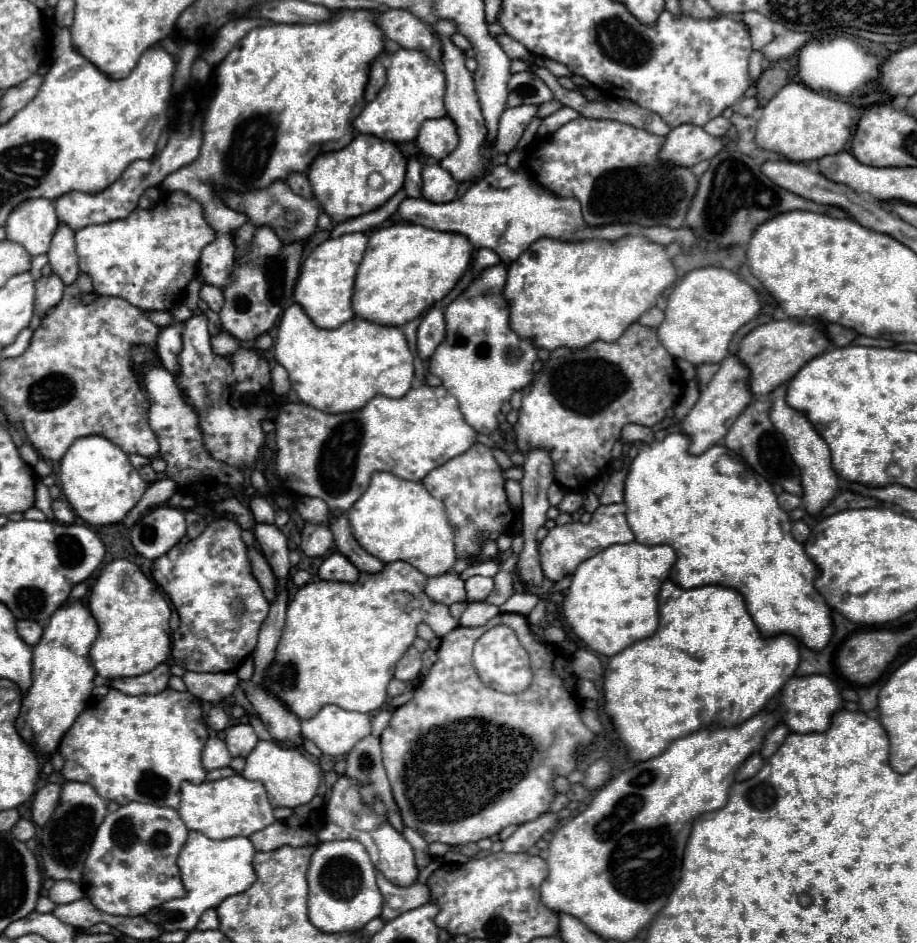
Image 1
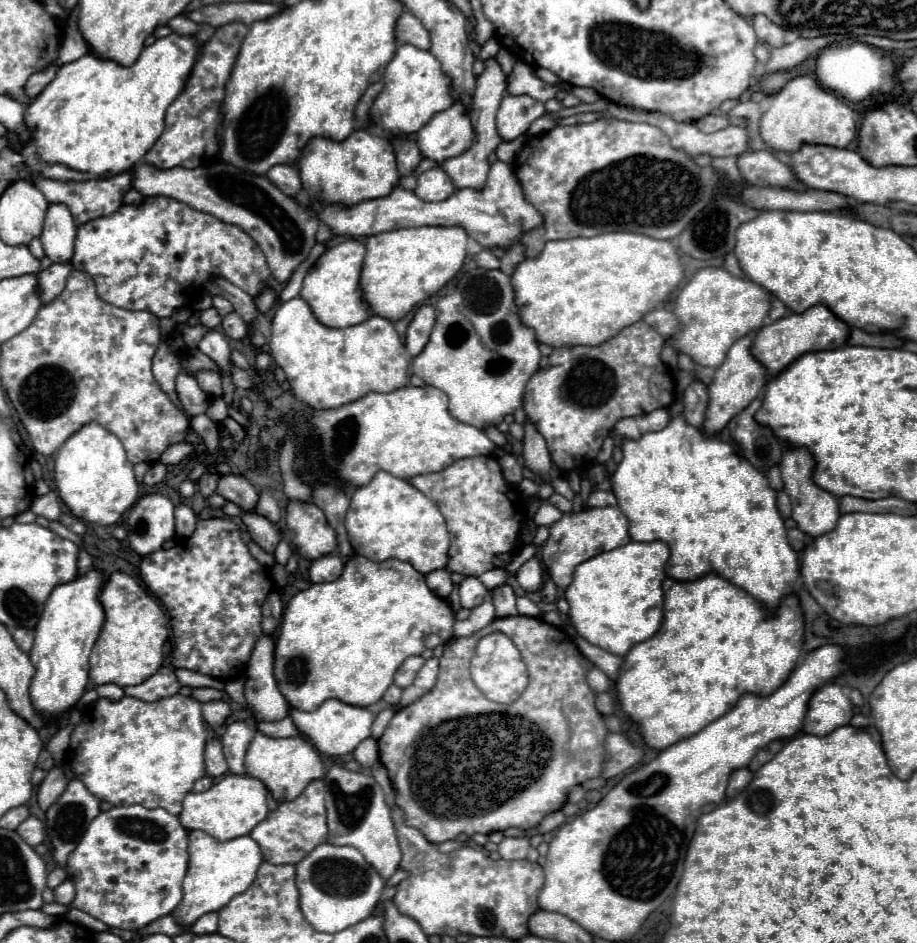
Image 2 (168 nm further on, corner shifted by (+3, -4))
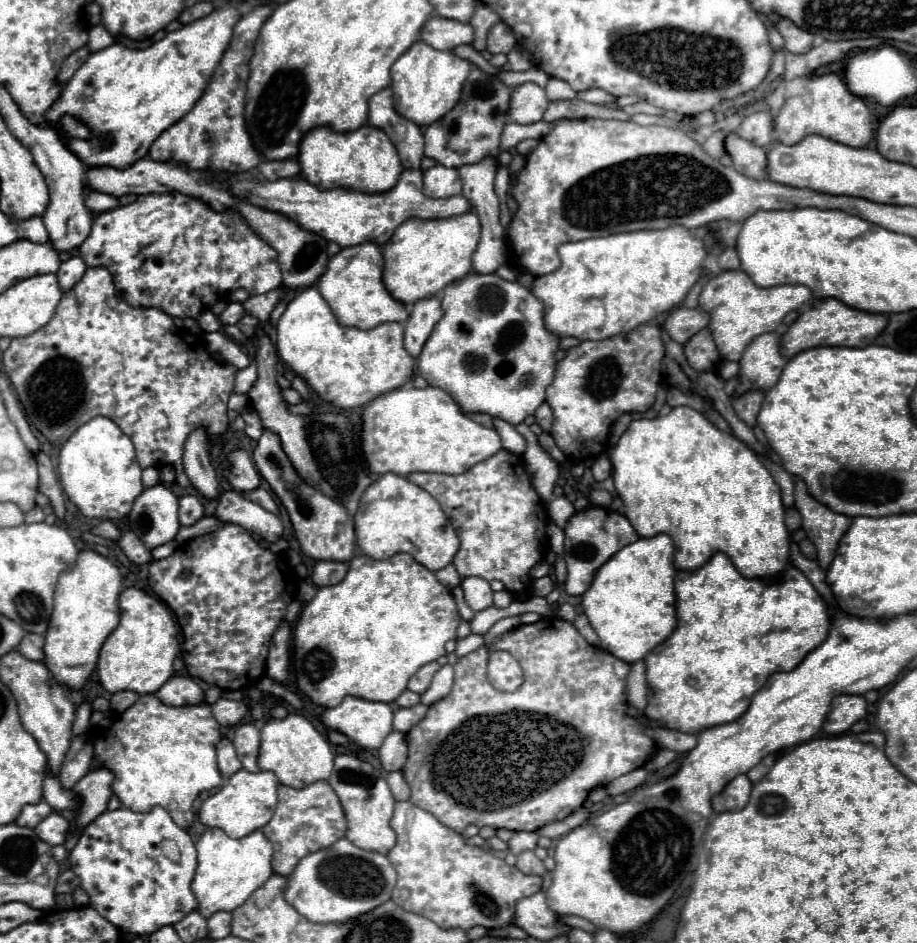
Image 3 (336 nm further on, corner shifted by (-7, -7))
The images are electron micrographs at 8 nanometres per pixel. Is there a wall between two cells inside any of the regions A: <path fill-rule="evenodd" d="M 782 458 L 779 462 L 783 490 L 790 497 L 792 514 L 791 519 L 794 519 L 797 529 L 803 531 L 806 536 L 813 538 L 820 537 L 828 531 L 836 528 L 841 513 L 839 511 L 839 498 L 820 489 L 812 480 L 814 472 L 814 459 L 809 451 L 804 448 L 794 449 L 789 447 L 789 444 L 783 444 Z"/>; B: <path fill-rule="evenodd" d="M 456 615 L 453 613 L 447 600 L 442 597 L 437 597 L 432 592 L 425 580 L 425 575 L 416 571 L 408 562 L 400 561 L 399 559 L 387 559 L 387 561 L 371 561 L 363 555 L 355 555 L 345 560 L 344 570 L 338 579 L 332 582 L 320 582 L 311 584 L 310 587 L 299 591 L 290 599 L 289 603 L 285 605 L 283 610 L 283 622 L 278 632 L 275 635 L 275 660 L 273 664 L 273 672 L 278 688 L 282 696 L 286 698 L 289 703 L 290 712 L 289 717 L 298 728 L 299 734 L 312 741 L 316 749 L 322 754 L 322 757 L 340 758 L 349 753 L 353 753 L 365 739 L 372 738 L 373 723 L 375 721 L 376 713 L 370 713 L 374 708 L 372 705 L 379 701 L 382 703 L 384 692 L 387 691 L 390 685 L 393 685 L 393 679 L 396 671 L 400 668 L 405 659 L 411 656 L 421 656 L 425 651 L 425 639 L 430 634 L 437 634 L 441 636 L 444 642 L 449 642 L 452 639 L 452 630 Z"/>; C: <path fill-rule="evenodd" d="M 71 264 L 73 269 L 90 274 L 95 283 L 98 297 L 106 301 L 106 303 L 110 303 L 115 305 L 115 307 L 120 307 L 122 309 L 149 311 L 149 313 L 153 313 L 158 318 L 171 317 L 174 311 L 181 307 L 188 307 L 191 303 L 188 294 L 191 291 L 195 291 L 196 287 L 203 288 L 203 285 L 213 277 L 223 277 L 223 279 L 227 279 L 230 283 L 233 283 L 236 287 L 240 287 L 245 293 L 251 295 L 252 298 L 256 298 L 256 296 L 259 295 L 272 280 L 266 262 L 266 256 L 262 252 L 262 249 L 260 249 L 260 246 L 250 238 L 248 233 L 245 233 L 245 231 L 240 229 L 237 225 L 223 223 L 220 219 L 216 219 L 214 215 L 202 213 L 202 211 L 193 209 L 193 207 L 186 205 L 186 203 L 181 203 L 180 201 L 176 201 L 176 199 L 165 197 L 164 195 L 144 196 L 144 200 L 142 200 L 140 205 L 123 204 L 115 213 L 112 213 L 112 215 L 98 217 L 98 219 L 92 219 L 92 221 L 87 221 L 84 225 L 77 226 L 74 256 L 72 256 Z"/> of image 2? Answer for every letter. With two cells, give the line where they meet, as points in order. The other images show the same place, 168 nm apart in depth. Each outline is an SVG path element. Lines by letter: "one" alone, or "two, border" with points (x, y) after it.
A: one
B: two, border (369, 708), (349, 704), (338, 698), (327, 698), (314, 710), (290, 709)
C: one

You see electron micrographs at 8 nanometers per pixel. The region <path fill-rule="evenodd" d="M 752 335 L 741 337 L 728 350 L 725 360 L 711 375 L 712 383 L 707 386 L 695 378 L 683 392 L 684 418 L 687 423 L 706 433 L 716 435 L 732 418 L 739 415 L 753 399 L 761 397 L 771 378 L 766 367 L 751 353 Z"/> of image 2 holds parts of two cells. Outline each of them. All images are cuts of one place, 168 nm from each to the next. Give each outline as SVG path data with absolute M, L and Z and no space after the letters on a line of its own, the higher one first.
M752 335L741 337L728 350L725 360L711 375L712 383L708 386L709 403L703 423L703 431L716 435L724 429L732 418L739 415L753 399L761 397L765 386L771 378L766 367L751 353Z
M694 378L683 393L685 421L698 429L703 428L709 403L708 386Z

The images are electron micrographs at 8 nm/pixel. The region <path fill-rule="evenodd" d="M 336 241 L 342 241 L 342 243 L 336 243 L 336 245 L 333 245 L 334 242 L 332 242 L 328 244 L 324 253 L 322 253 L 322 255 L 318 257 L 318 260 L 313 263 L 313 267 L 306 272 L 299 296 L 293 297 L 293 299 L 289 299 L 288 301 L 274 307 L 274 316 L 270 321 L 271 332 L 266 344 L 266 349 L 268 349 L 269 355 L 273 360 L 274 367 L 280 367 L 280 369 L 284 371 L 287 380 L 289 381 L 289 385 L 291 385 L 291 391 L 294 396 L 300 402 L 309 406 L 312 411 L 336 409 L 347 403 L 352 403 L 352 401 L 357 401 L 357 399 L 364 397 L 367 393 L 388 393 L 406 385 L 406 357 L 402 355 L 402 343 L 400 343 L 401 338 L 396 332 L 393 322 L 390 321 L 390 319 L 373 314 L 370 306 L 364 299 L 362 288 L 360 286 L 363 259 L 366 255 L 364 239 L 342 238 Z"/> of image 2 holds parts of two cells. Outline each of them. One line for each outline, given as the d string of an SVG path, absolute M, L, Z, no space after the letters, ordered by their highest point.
M342 238L336 241L342 241L342 243L333 245L334 242L332 242L328 244L324 253L313 263L313 267L306 272L299 296L310 304L312 312L322 325L331 328L352 327L373 317L373 312L368 303L366 303L360 286L360 277L363 268L363 259L366 255L366 247L364 239Z
M301 296L276 305L273 310L266 349L274 367L280 367L284 371L294 396L312 411L336 409L357 401L367 393L388 393L406 385L406 357L402 355L401 338L390 319L373 314L373 317L358 325L331 328L318 321L310 304Z

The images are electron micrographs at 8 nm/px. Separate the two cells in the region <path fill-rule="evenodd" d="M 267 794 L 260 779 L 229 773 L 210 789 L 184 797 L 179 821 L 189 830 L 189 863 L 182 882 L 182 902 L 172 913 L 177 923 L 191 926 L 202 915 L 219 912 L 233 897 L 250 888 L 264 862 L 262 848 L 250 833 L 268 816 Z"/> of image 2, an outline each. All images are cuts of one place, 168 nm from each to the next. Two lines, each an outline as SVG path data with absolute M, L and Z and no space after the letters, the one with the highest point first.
M227 774L204 792L191 792L182 801L179 821L186 830L205 831L218 841L249 835L268 816L267 787L251 775Z
M189 830L189 863L182 882L183 899L172 916L180 925L191 926L202 915L219 912L233 897L244 893L256 879L264 858L262 848L249 835L218 841L205 831Z

